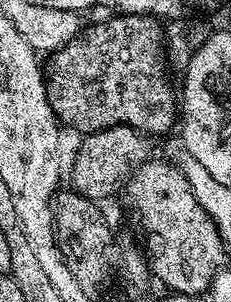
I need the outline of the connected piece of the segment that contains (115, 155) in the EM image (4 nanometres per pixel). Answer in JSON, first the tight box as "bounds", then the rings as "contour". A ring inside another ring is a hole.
{"bounds":[70,126,152,203],"contour":[[[114,126],[108,130],[98,130],[96,134],[82,139],[79,151],[71,162],[70,189],[93,202],[102,203],[115,189],[122,187],[127,179],[145,161],[152,157],[152,139],[132,126]]]}

